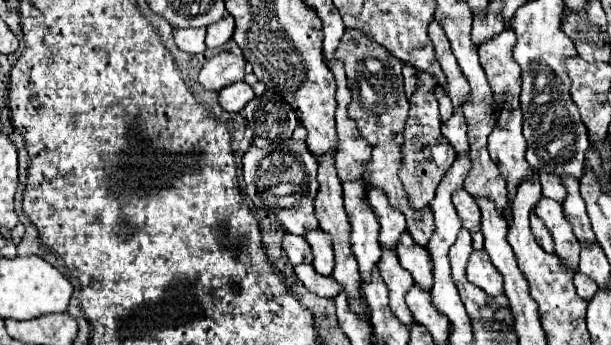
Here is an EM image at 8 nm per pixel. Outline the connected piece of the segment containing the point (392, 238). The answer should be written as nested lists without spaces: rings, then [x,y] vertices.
[[[376,187],[368,189],[368,201],[380,223],[380,243],[384,247],[396,249],[396,241],[406,231],[404,215],[388,203],[388,197],[384,195],[382,189],[376,189]]]

